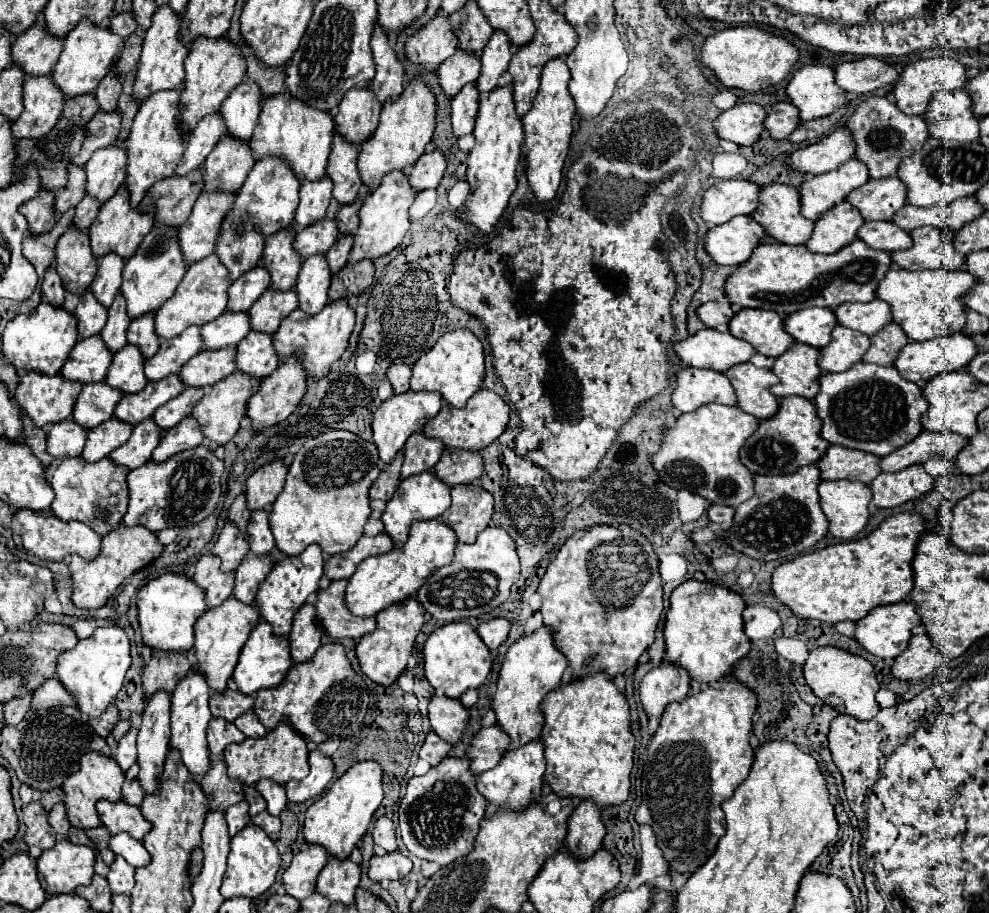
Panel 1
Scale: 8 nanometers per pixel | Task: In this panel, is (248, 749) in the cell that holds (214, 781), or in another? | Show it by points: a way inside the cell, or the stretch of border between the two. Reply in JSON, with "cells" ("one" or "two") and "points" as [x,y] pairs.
{"cells":"two","points":[[225,759],[228,768],[227,774],[232,779],[241,780],[241,782],[243,782],[244,785]]}

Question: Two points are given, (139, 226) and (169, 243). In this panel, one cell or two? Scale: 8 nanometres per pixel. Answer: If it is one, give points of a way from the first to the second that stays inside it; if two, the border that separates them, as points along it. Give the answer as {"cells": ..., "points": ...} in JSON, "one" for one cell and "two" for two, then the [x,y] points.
{"cells":"two","points":[[126,259],[130,259],[131,256],[135,255],[139,244],[142,244],[143,238],[145,238],[151,231],[154,223],[156,223]]}

